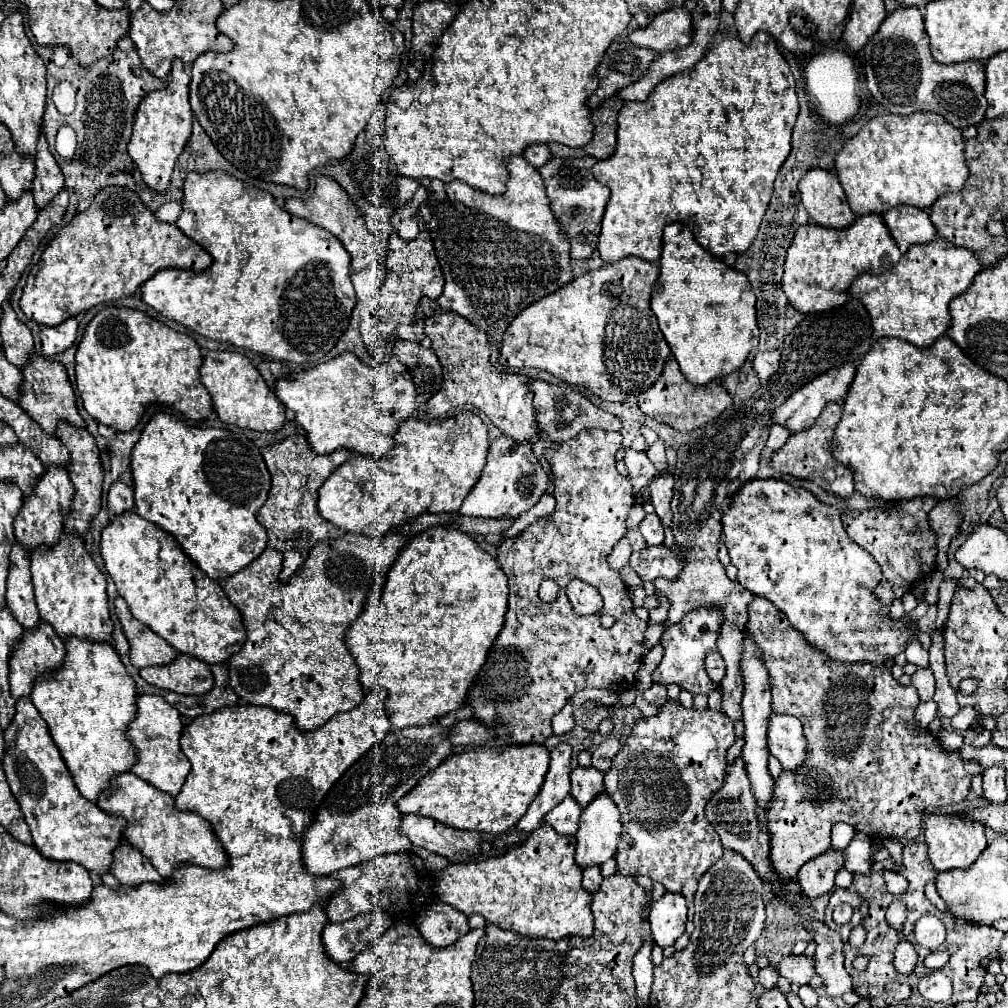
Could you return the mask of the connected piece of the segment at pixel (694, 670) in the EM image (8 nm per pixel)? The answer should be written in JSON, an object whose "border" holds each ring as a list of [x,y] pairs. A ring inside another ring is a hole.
{"border":[[[712,604],[710,608],[698,608],[694,612],[688,612],[680,624],[672,624],[670,628],[664,630],[660,644],[664,648],[664,658],[660,666],[652,674],[654,684],[678,684],[682,690],[688,690],[692,694],[710,694],[716,684],[708,678],[704,670],[704,658],[708,652],[716,650],[718,642],[718,632],[722,626],[722,608],[718,604]]]}

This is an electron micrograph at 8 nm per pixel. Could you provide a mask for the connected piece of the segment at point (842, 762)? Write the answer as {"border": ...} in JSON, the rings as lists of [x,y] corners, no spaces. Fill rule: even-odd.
{"border":[[[756,596],[748,606],[748,616],[746,630],[760,646],[770,672],[772,712],[800,718],[808,740],[806,768],[798,768],[798,772],[782,770],[774,780],[774,804],[770,804],[770,812],[766,814],[772,834],[770,860],[782,880],[794,878],[804,862],[830,848],[830,830],[836,822],[846,822],[870,838],[916,838],[922,812],[930,806],[958,804],[966,798],[972,776],[982,772],[982,768],[976,762],[964,762],[958,752],[946,754],[932,732],[916,726],[914,710],[920,698],[912,686],[900,686],[886,666],[868,662],[846,664],[826,658],[824,652],[812,648],[804,636],[788,624],[786,616],[778,612],[770,600]]]}

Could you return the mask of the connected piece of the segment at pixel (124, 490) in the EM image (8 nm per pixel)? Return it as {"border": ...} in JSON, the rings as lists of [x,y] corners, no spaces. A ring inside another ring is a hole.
{"border":[[[114,482],[108,492],[108,508],[110,508],[110,514],[114,514],[114,516],[118,516],[122,512],[130,512],[134,508],[132,488],[122,482]]]}

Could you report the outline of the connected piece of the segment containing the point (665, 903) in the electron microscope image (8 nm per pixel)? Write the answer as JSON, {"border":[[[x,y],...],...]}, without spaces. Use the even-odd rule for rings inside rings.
{"border":[[[666,892],[650,914],[650,930],[654,944],[660,948],[672,946],[682,934],[686,924],[686,900],[680,894]]]}

